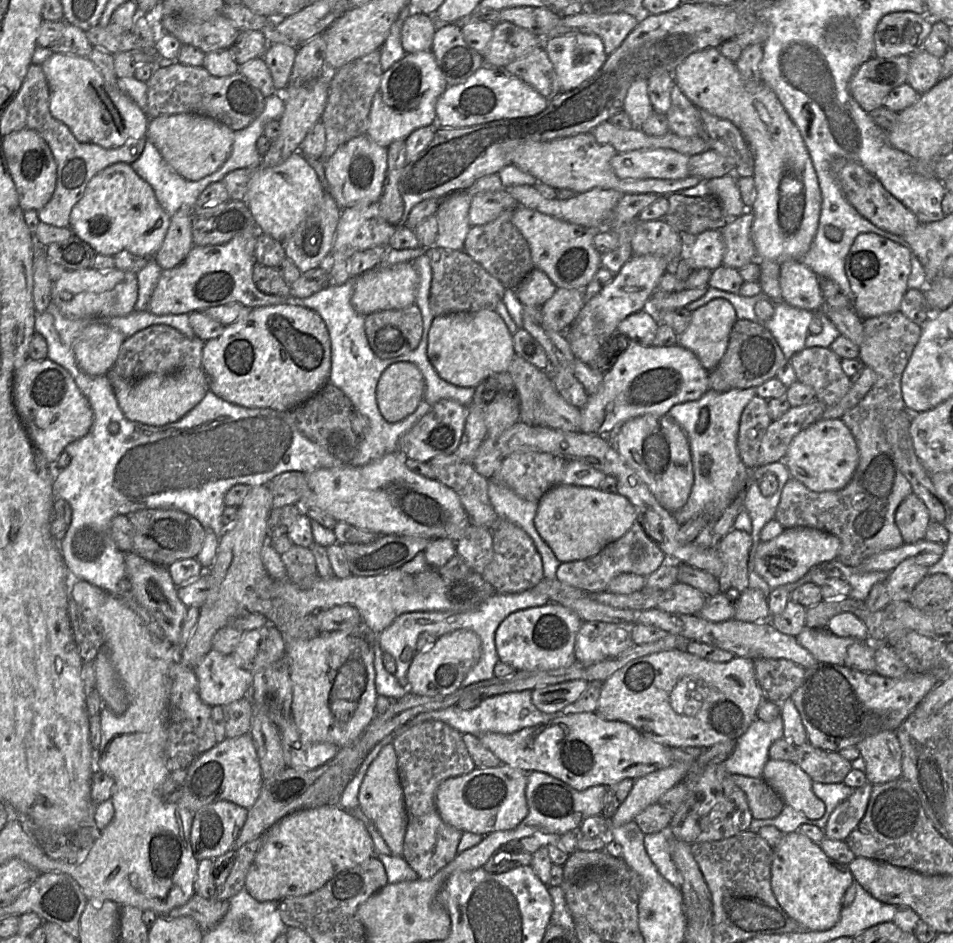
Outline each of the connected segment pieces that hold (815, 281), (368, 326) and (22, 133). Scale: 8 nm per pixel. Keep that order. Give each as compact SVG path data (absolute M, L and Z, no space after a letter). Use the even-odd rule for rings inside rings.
M799 260L780 263L782 301L794 308L818 311L825 304L819 277Z
M415 303L403 309L374 312L365 316L364 331L377 358L398 357L418 346L423 333L421 312Z
M22 129L4 135L3 148L9 158L11 176L22 210L41 210L51 199L56 185L57 166L46 141L34 130Z

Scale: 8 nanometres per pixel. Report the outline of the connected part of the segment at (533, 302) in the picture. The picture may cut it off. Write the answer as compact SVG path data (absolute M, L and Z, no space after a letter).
M533 269L515 288L515 293L523 306L541 307L556 291L556 286L541 270Z

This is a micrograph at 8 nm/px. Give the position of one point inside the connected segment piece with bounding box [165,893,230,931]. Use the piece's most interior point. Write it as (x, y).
(207, 913)

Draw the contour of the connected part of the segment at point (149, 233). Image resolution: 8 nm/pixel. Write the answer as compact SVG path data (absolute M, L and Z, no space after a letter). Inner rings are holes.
M119 162L103 169L90 180L83 197L71 210L69 228L74 235L89 244L96 254L113 257L127 251L153 258L163 244L170 222L171 217L160 206L153 188L137 175L131 164Z

